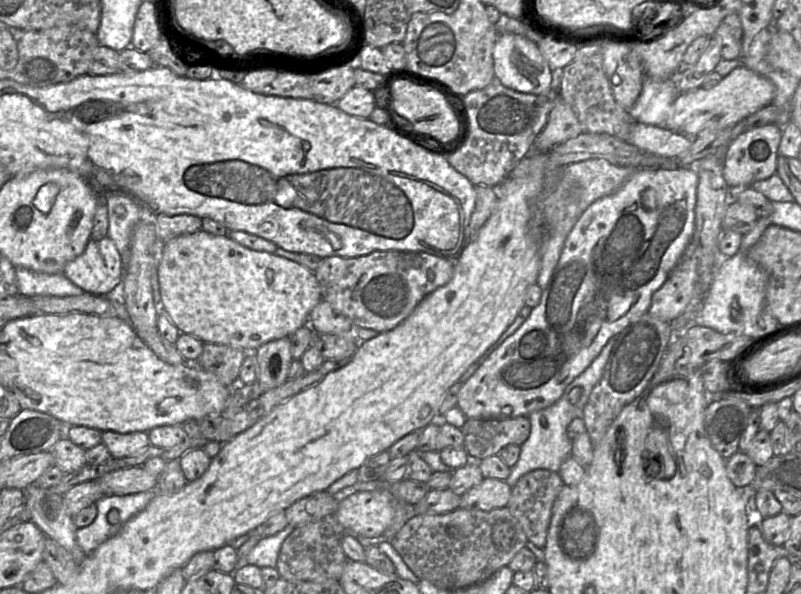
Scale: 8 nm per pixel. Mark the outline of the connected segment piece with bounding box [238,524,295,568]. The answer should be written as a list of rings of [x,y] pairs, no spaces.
[[[288,524],[277,534],[262,538],[252,548],[247,557],[239,561],[238,567],[244,567],[247,564],[251,564],[259,568],[276,568],[281,545],[285,538],[294,530],[294,528],[294,526]]]

